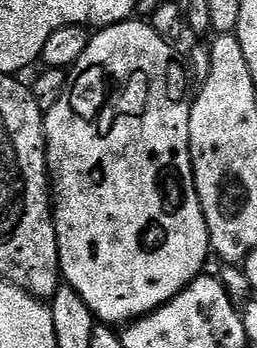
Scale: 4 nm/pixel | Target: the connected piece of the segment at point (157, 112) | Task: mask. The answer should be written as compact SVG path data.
M126 20L117 22L113 26L107 26L98 29L96 33L90 37L87 44L87 52L83 52L83 56L79 56L79 60L68 71L67 81L63 92L55 100L55 104L48 107L44 111L45 120L45 161L47 163L47 173L51 179L51 209L53 211L53 227L55 228L55 236L57 237L57 264L59 267L60 277L63 279L64 285L71 287L75 292L79 292L79 296L83 300L83 304L87 304L87 308L93 313L94 319L101 324L128 324L137 321L138 318L144 318L153 310L157 310L160 306L165 305L174 298L180 290L186 290L196 278L202 277L205 261L211 258L211 247L209 245L209 233L207 232L207 220L203 216L203 208L201 201L197 195L195 188L195 180L193 179L193 161L191 160L191 152L189 151L189 108L190 103L185 102L185 87L187 81L185 71L183 69L182 59L173 55L174 43L170 39L159 36L159 32L155 32L152 25L145 20Z

